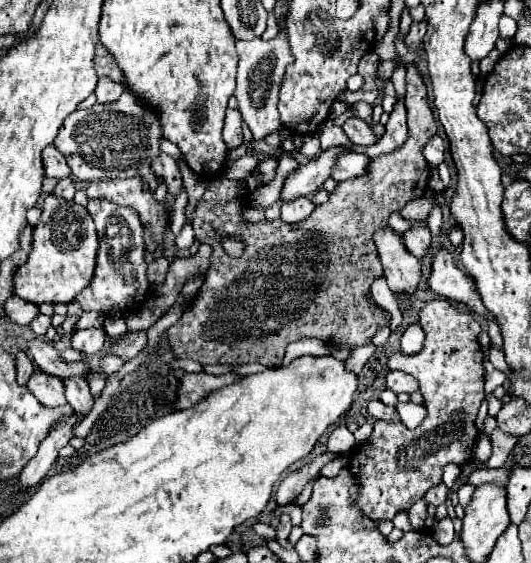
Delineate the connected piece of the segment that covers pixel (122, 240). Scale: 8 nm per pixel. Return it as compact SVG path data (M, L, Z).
M88 200L88 212L92 214L100 238L98 258L96 258L96 272L88 288L76 296L76 302L82 306L82 310L90 310L90 304L94 308L104 310L106 304L142 304L148 294L148 278L146 278L146 244L144 244L144 226L140 224L140 218L136 216L134 208L112 204L110 200Z

